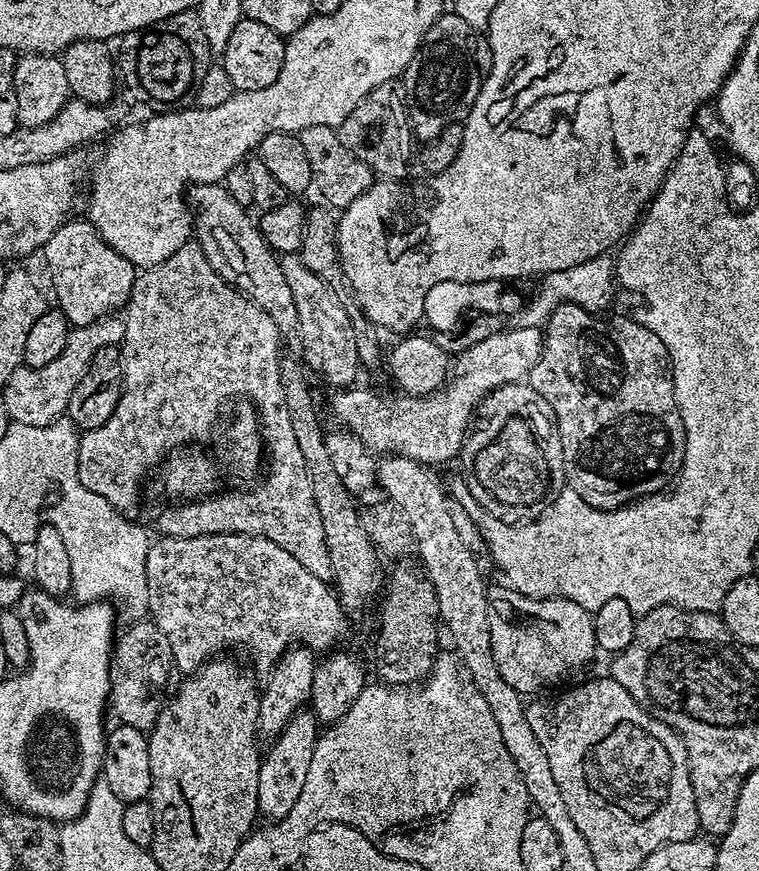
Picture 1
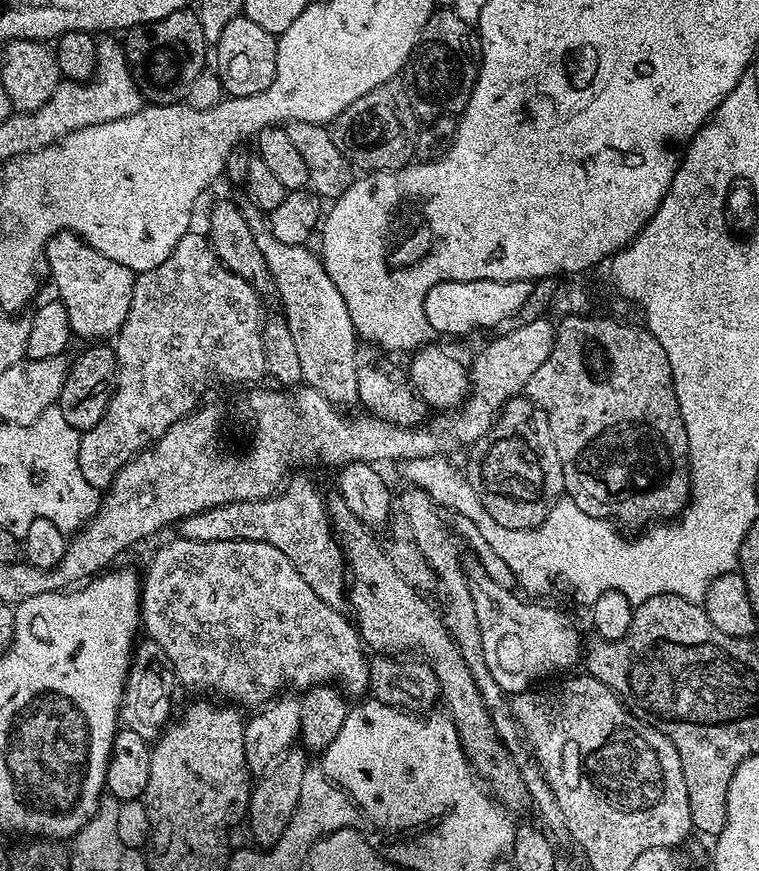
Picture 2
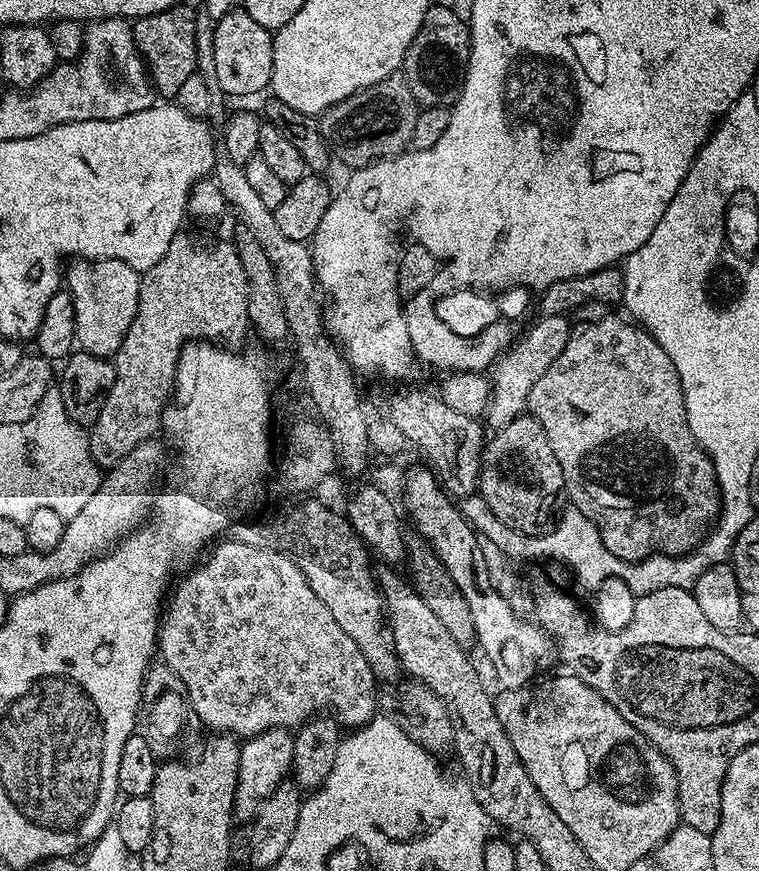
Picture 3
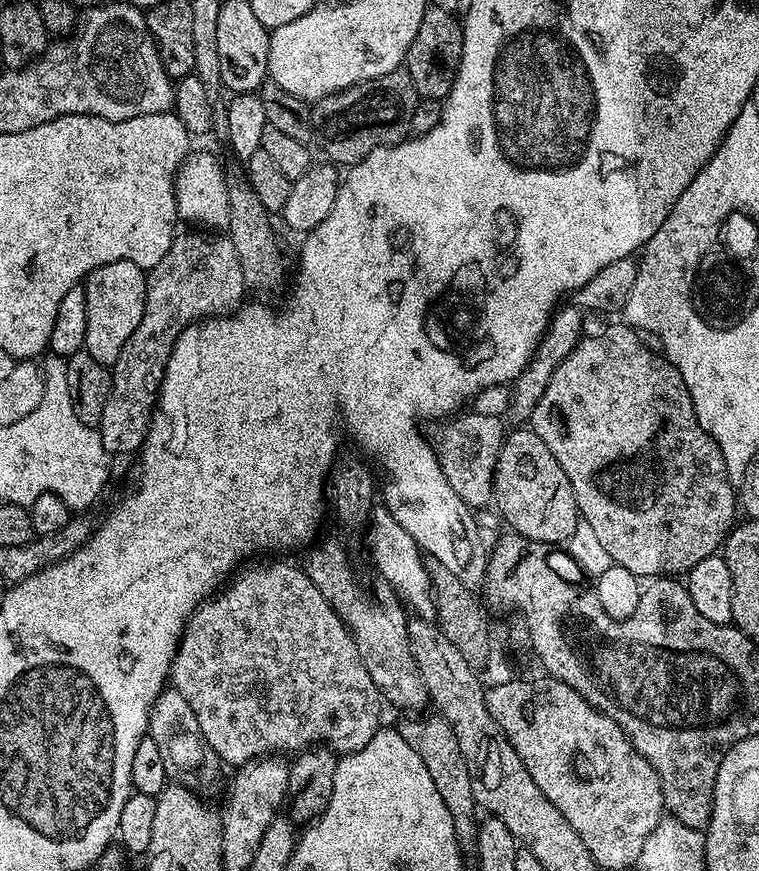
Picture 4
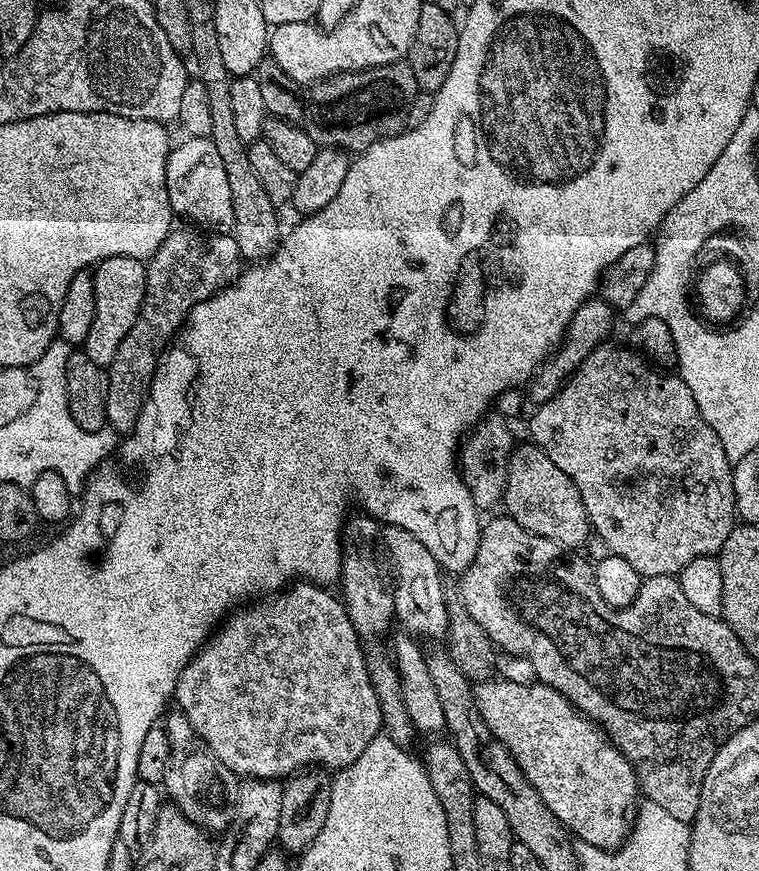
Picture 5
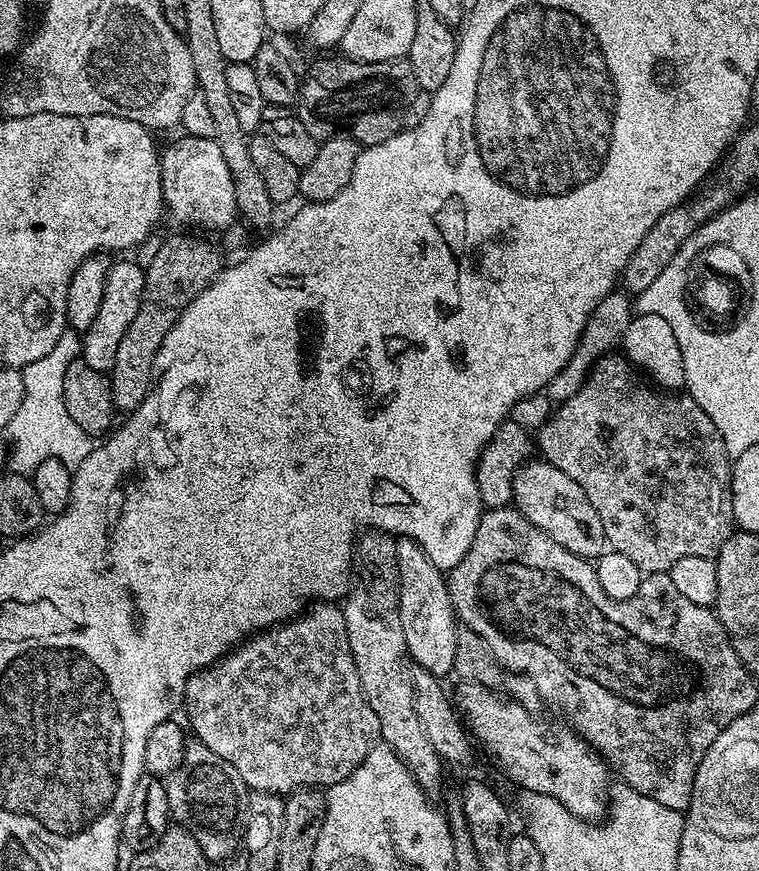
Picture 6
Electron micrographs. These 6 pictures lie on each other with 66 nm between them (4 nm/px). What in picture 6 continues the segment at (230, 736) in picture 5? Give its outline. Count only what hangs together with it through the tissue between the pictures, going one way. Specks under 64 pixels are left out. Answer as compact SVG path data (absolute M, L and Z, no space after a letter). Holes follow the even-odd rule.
M332 602L313 603L310 610L285 623L257 632L255 636L237 644L221 660L217 660L208 668L200 669L186 682L182 712L188 715L186 724L191 735L193 732L196 735L193 737L199 743L214 750L214 754L218 754L218 758L230 762L230 766L234 766L234 770L238 770L238 778L242 778L245 789L252 792L269 792L275 796L287 797L289 794L301 790L319 788L327 790L332 785L342 782L342 778L350 778L350 774L354 774L354 770L358 770L358 766L364 761L366 754L370 754L372 747L380 740L378 714L374 714L374 710L370 710L370 706L366 702L364 691L358 682L358 670L354 666L354 658L350 654L350 638L346 638L344 609Z

